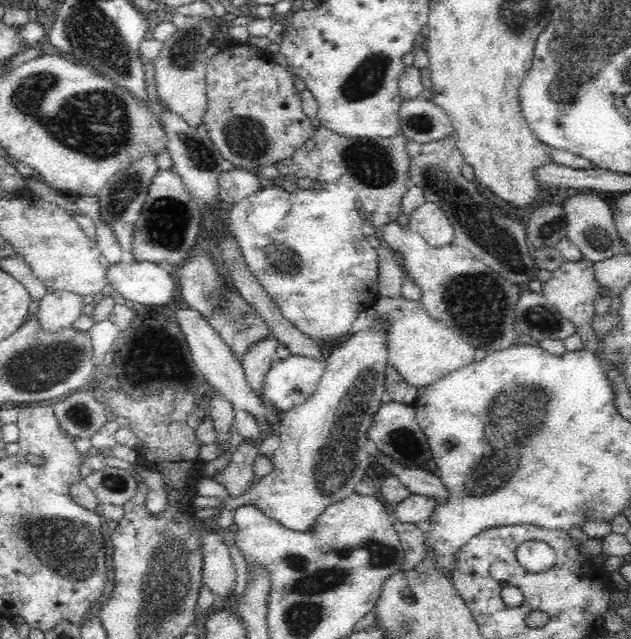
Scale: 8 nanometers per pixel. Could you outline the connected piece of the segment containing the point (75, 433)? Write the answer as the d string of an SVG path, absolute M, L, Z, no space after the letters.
M94 387L74 391L63 400L51 402L60 429L72 441L92 439L110 421L111 415L95 397Z

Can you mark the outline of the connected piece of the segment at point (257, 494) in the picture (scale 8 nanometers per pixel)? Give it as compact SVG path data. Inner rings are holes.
M377 322L371 325L370 328L362 330L360 332L355 332L352 337L344 342L340 348L336 349L327 358L327 365L325 368L325 373L319 380L319 385L315 390L316 394L312 394L310 398L306 399L301 406L296 406L292 410L288 410L284 413L284 422L279 422L276 426L276 434L280 436L280 447L276 452L274 452L272 457L272 463L274 463L274 470L270 472L267 476L260 477L256 483L250 487L249 491L244 492L237 497L229 496L229 492L220 483L217 483L213 478L202 479L202 482L198 483L198 490L202 490L202 494L198 496L203 497L219 497L226 501L226 508L228 510L234 511L238 506L246 504L246 502L253 502L266 516L277 520L279 524L284 525L290 530L298 531L298 533L304 533L310 530L310 526L313 526L314 520L317 520L318 516L322 514L322 510L325 510L326 506L330 506L336 502L340 502L343 498L350 496L352 493L356 493L356 486L365 478L367 469L370 466L372 457L368 452L366 452L366 443L369 441L367 438L367 431L373 422L374 414L379 410L379 406L385 396L386 385L384 384L384 372L386 372L386 366L388 366L388 353L386 353L386 332L385 326L380 326Z

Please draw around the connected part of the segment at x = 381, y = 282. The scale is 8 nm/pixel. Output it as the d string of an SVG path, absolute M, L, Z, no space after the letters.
M387 247L376 249L378 257L378 294L382 297L396 298L401 296L403 270L397 265L392 252Z

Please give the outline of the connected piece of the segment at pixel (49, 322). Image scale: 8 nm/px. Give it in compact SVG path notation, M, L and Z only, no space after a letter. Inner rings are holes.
M55 291L54 293L46 293L38 300L38 327L44 333L57 333L58 330L64 327L70 327L80 317L82 312L82 297L68 291Z

